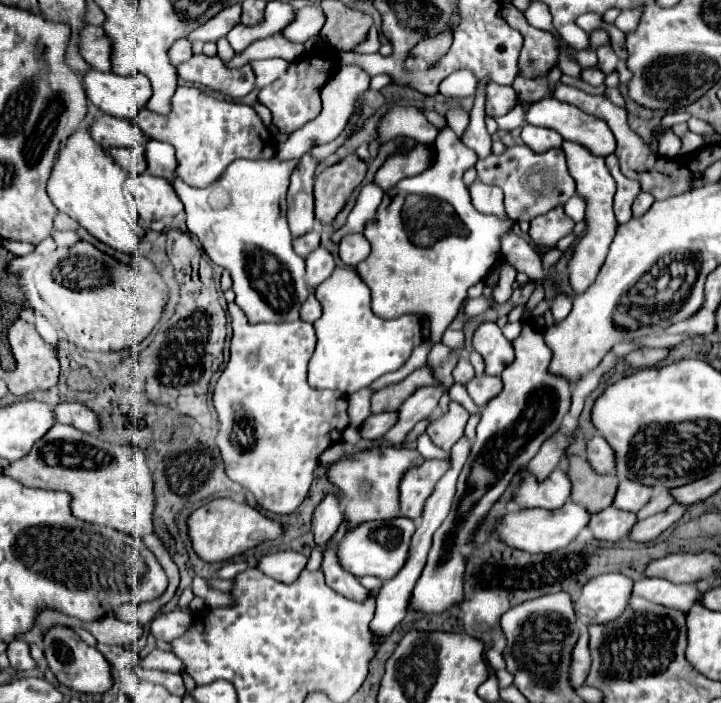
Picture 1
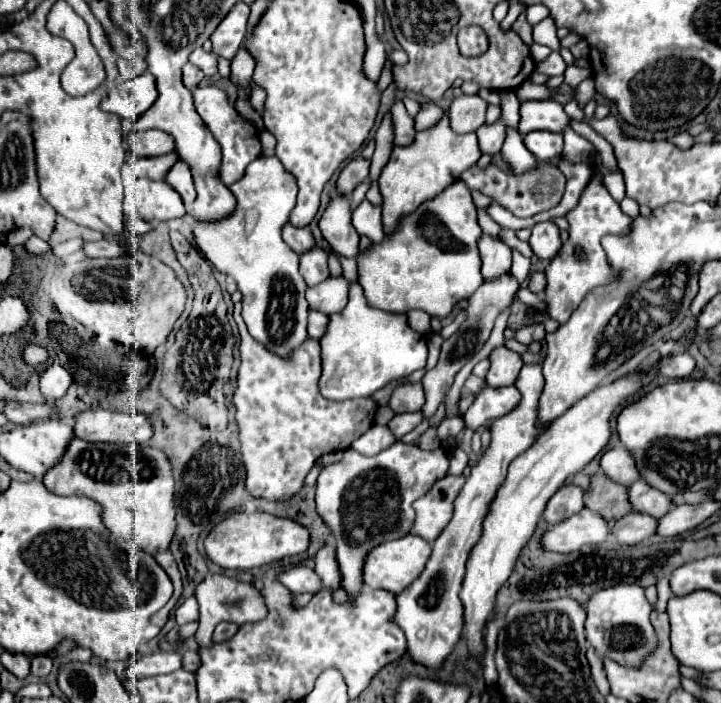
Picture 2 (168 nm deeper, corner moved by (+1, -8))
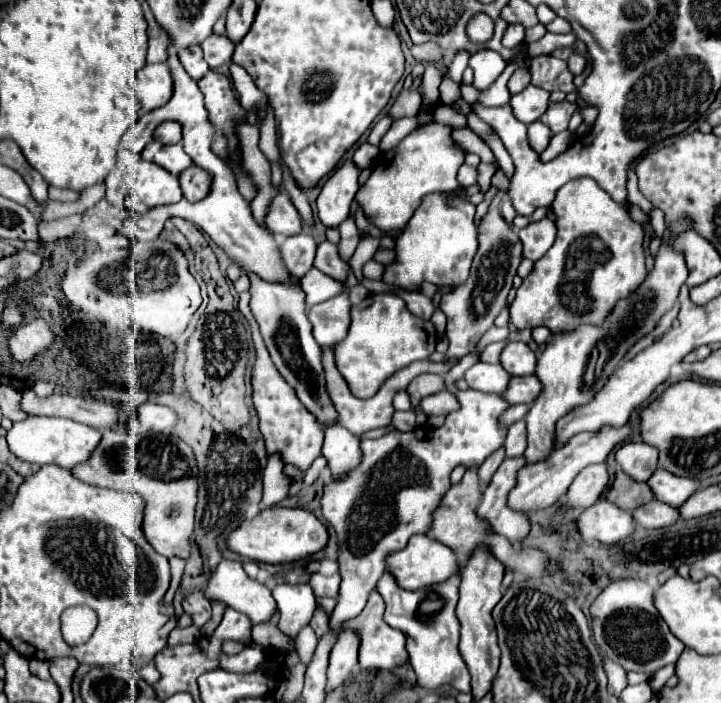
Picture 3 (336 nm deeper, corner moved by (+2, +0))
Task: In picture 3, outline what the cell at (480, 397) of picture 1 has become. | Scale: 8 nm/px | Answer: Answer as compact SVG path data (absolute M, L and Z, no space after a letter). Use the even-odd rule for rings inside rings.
M516 376L510 382L510 390L502 398L508 398L510 404L532 404L542 392L542 382L532 376Z

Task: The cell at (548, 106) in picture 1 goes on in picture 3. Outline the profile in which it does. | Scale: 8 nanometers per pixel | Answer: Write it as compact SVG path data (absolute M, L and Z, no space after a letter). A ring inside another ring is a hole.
M528 86L524 88L522 92L514 94L512 100L510 100L510 106L514 110L514 116L524 122L524 124L532 124L536 122L540 116L542 116L542 110L546 110L548 106L548 100L550 98L550 92L542 90L542 88L536 88L536 86Z

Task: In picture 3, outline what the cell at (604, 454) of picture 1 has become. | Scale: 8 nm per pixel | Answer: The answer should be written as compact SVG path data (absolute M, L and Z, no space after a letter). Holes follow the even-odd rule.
M626 442L618 448L616 462L632 478L646 482L658 468L658 450L644 442Z

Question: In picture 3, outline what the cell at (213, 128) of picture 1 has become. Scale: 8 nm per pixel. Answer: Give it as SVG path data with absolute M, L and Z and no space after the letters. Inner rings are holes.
M210 70L204 78L198 80L198 88L204 94L204 106L210 114L210 122L214 124L214 128L222 130L222 134L236 140L234 126L242 122L246 112L234 98L230 80L224 74Z

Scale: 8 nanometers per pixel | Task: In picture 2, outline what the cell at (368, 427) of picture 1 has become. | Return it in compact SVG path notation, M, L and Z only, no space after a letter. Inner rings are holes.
M411 412L411 414L395 414L395 416L389 420L387 428L391 430L391 434L393 434L397 440L401 440L401 436L407 434L407 432L411 432L421 420L423 420L423 418L421 418L419 412Z

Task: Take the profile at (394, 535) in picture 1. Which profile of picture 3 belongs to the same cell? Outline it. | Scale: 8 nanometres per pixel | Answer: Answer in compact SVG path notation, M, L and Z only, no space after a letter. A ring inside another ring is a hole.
M416 534L414 538L410 538L410 542L404 550L398 550L388 556L386 566L394 574L398 586L402 586L406 590L418 590L424 586L446 582L450 576L460 574L460 570L462 570L460 558L448 546L444 546L442 542L438 542L426 534Z

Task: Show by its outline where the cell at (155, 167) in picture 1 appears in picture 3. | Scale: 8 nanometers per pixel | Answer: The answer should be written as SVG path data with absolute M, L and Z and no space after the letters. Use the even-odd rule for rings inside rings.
M190 166L190 170L180 174L180 186L182 186L184 198L188 202L200 202L210 192L212 178L206 170L202 170L198 166Z

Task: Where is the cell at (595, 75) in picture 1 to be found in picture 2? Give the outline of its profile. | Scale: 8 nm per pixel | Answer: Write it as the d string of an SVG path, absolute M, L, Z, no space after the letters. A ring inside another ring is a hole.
M567 66L567 70L565 70L565 84L569 84L569 86L577 86L577 84L581 84L585 78L591 78L593 76L593 70L591 68L579 68L579 66Z

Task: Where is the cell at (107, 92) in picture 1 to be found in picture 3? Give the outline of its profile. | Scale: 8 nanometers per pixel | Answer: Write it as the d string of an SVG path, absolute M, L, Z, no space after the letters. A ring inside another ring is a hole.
M146 64L138 74L136 94L142 102L142 110L150 112L164 106L172 98L174 78L166 64Z

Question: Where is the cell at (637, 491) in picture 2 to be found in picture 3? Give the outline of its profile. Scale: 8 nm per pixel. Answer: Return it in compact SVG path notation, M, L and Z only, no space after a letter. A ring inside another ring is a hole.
M660 468L648 480L648 486L654 490L656 500L666 502L670 506L682 506L700 488L700 482L694 478L676 476L676 474Z

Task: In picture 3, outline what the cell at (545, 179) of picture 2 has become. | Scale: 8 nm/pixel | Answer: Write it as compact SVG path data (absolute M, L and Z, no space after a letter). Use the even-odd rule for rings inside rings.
M462 164L462 166L460 166L460 170L458 170L458 182L460 182L462 186L476 184L476 168Z

